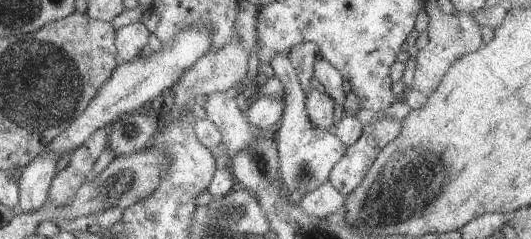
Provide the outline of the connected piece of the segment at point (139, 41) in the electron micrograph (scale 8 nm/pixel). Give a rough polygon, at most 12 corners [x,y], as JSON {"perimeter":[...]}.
{"perimeter":[[139,21],[116,31],[117,58],[147,50],[150,31]]}

